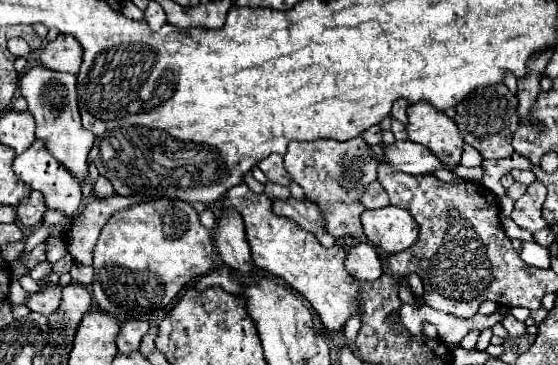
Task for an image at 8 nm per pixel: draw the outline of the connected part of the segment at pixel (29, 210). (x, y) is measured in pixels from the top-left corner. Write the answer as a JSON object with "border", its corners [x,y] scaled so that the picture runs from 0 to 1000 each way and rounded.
{"border":[[[59,521],[56,537],[52,537],[52,548],[38,553],[30,564],[30,597],[45,619],[66,619],[77,603],[81,575],[84,575],[84,564],[81,564],[81,548],[77,548],[77,532]]]}

